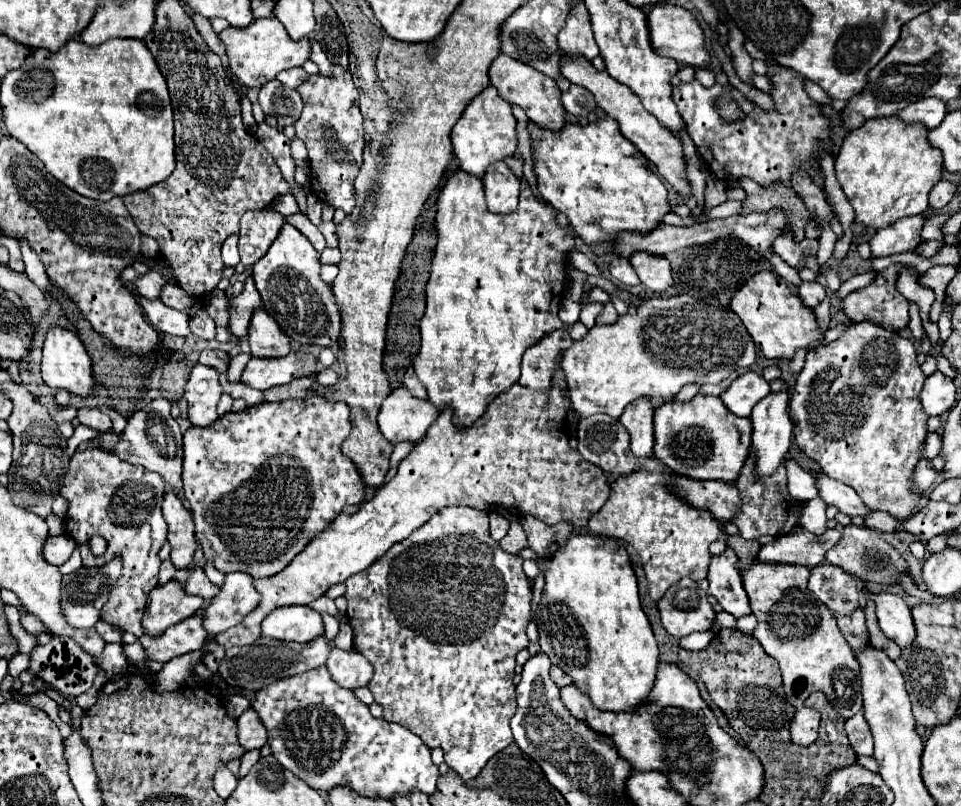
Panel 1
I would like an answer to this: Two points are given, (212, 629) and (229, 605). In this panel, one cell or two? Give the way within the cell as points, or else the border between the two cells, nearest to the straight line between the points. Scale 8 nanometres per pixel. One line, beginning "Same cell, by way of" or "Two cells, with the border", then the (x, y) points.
Same cell, by way of (212, 615)

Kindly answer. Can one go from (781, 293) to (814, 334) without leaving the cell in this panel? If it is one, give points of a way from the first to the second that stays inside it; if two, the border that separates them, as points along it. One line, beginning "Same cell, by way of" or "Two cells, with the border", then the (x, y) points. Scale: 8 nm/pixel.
Same cell, by way of (789, 313), (807, 337)

